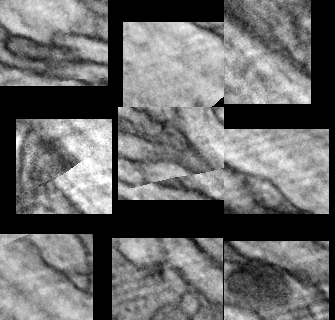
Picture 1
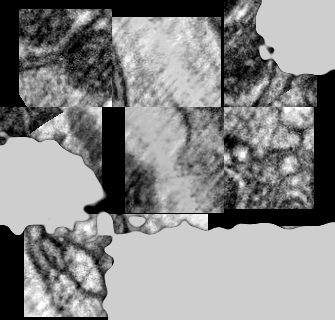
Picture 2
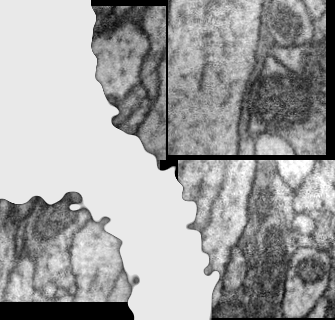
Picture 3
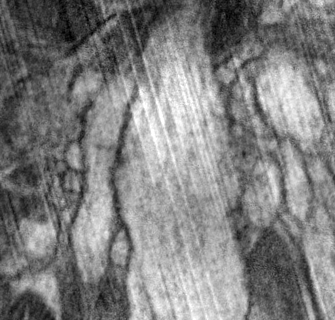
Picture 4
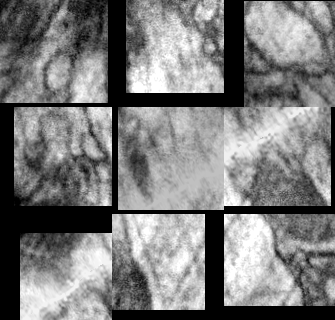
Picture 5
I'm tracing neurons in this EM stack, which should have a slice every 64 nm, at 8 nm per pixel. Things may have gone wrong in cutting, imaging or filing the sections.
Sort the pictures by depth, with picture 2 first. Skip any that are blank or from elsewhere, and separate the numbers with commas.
2, 3, 1, 4, 5

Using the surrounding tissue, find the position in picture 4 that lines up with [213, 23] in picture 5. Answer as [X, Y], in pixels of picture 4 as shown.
[229, 88]

